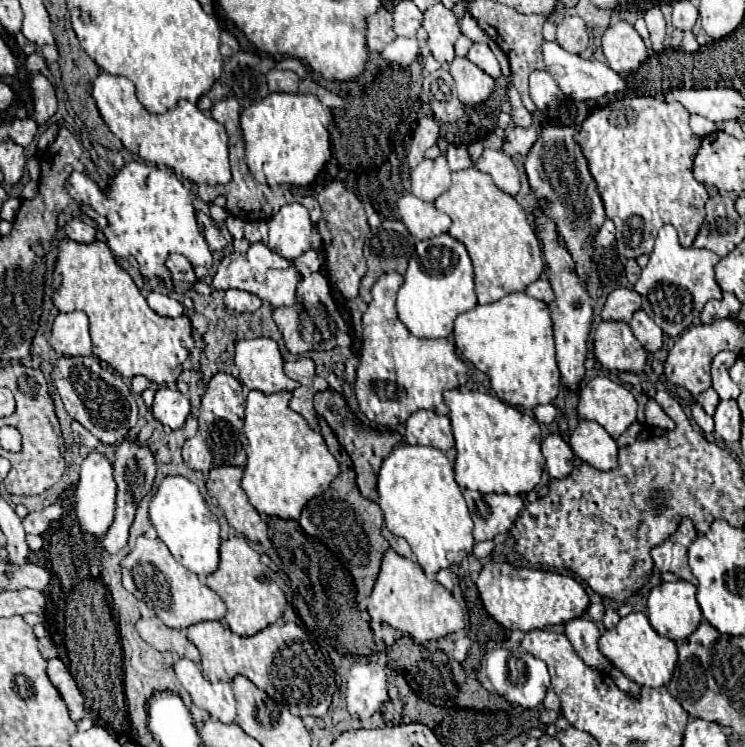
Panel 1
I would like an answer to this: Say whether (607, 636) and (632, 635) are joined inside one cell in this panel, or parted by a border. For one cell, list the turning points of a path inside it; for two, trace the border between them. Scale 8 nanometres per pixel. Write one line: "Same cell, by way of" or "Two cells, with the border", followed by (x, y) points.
Same cell, by way of (620, 640), (624, 635)

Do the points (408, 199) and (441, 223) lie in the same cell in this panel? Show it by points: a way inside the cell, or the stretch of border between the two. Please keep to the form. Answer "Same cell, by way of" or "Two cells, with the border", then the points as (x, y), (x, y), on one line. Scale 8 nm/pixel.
Same cell, by way of (423, 215)

